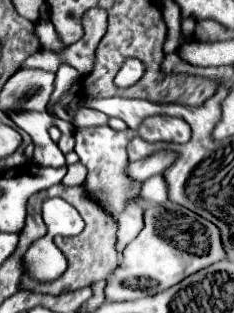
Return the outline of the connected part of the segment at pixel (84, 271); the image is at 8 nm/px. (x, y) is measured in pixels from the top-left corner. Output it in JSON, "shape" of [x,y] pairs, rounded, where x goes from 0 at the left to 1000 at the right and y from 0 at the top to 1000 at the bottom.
{"shape":[[[265,591],[265,636],[308,649],[333,668],[350,700],[368,706],[368,725],[325,757],[231,757],[239,789],[274,808],[274,821],[291,834],[291,859],[282,859],[274,879],[256,879],[226,901],[175,904],[175,920],[150,927],[154,936],[248,942],[248,936],[274,936],[274,930],[308,930],[308,923],[393,911],[402,898],[427,898],[427,891],[453,891],[462,879],[479,879],[479,866],[504,847],[504,821],[496,821],[496,706],[427,655],[402,655],[402,642],[385,642],[368,629],[350,597],[274,597]]]}

